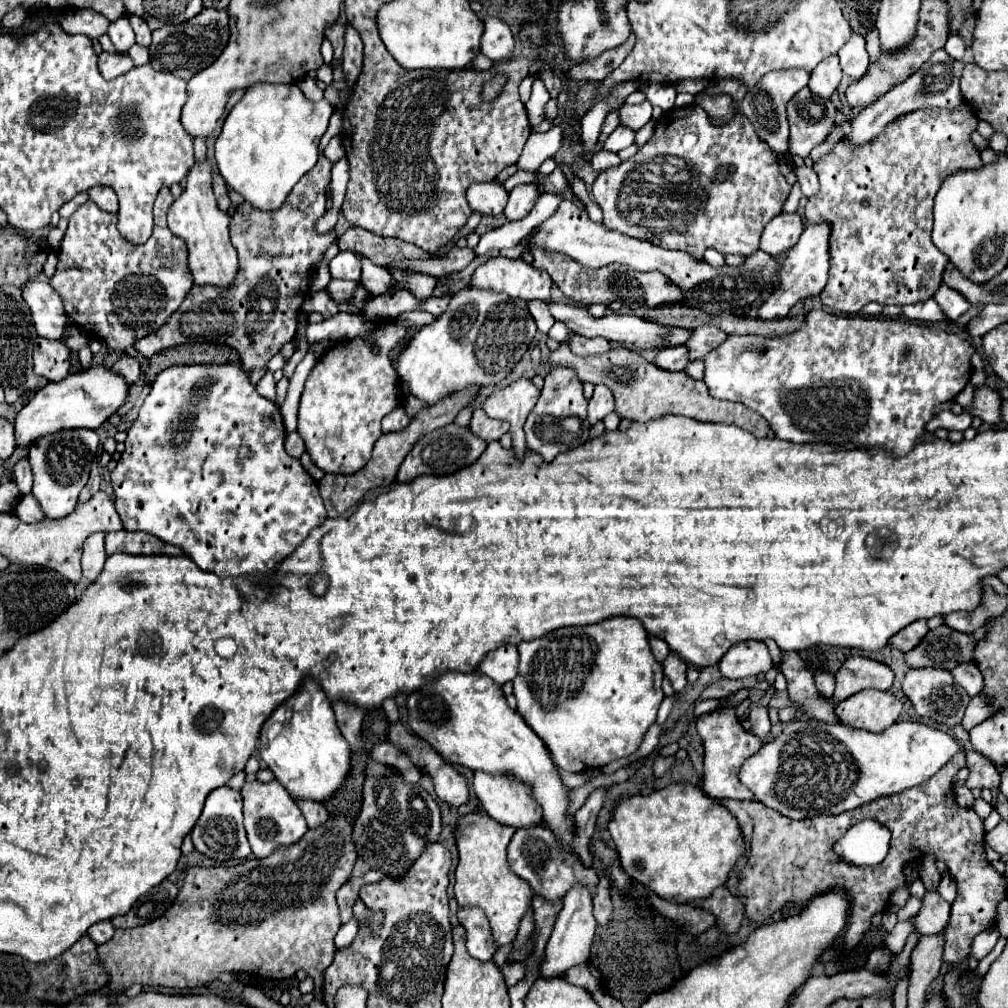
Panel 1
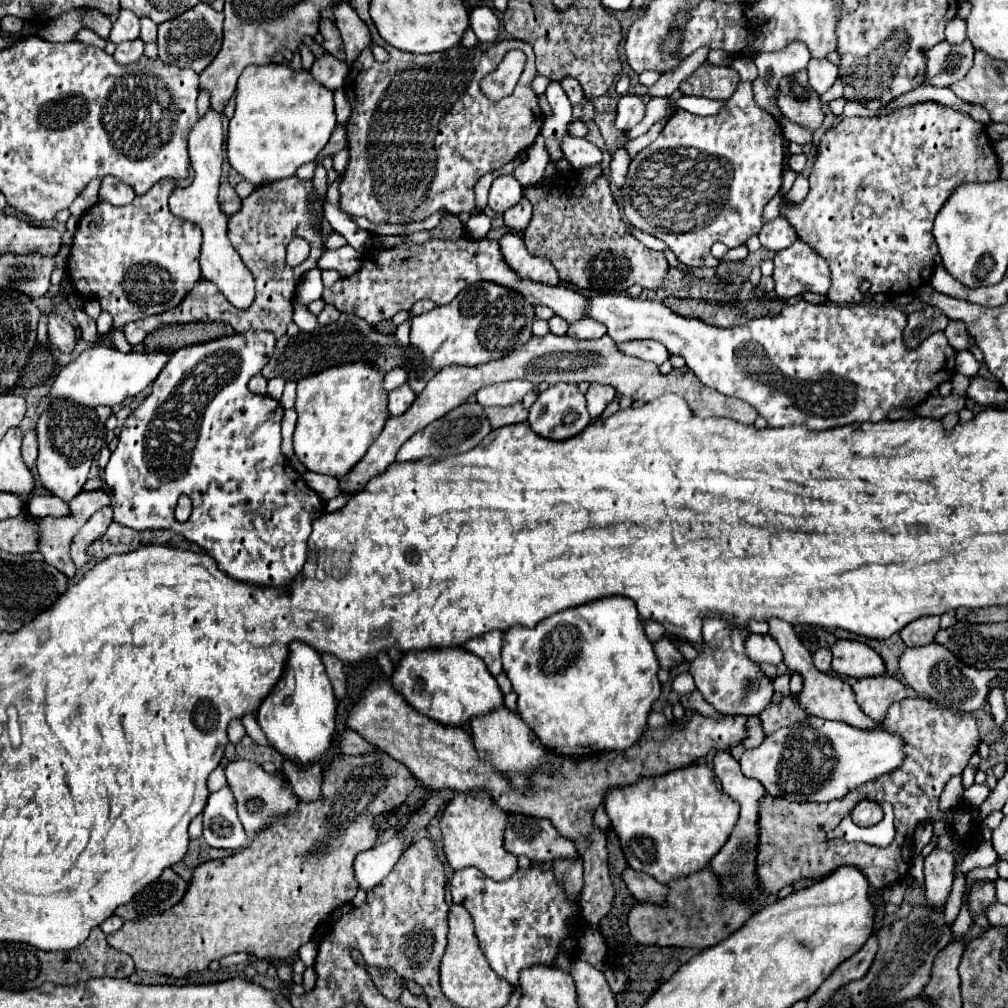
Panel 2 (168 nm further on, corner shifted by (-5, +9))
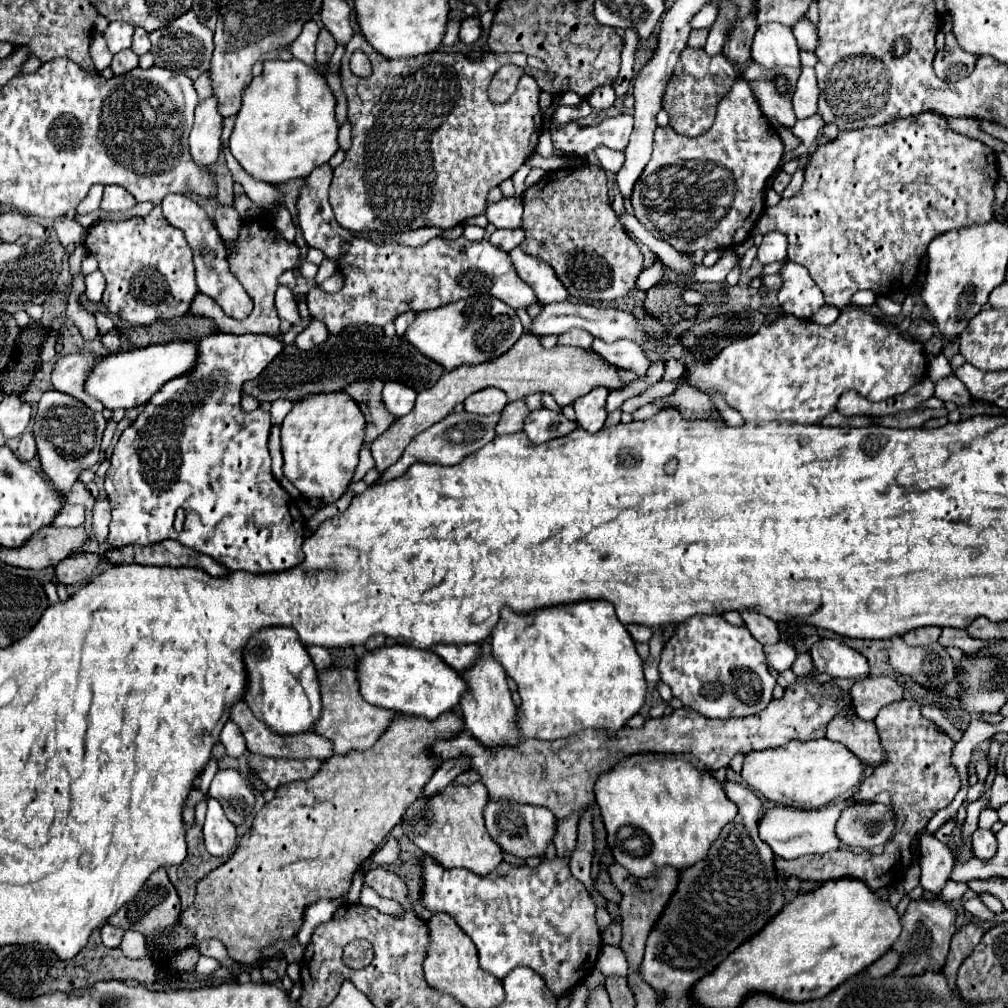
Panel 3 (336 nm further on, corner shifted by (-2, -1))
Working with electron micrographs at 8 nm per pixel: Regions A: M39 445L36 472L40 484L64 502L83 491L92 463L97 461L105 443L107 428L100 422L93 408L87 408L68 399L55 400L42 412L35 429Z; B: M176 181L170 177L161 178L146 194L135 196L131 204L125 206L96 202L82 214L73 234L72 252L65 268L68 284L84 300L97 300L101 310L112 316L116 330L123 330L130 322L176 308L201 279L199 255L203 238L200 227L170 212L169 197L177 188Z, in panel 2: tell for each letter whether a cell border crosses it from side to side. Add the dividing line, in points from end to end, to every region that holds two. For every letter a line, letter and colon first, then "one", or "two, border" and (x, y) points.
A: one
B: one

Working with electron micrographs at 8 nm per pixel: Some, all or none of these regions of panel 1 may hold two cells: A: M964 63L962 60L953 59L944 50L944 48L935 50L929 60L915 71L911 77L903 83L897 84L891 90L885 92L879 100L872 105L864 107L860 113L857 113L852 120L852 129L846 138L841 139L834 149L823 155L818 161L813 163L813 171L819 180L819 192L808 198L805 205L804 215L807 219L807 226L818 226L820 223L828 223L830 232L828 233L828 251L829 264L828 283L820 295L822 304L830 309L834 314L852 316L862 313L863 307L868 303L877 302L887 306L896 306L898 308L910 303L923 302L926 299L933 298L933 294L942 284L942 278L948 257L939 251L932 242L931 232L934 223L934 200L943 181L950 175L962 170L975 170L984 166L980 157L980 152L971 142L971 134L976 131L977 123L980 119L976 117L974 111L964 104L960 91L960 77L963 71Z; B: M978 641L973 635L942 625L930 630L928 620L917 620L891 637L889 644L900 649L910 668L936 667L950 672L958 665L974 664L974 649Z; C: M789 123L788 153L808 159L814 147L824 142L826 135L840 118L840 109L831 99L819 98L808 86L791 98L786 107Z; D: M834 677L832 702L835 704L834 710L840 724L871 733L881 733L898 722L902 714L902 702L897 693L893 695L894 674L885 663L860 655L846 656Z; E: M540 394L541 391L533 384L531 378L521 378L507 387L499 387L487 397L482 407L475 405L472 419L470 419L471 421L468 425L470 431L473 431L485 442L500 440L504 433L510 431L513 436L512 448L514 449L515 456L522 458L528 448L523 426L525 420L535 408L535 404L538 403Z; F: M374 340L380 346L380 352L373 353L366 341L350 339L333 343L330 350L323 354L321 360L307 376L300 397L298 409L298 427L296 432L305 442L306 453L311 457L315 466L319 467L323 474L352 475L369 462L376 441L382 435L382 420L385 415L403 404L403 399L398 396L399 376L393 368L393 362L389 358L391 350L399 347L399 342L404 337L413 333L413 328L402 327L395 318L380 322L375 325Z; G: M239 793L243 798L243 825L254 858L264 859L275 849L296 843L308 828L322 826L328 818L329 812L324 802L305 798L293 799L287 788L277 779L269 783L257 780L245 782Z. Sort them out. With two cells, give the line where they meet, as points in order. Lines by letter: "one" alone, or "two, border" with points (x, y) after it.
A: two, border (963, 104), (954, 107), (918, 108), (900, 114), (869, 141), (859, 145), (845, 138)
B: two, border (930, 630), (913, 649), (904, 654)
C: one
D: two, border (892, 690), (864, 688), (835, 704)
E: two, border (481, 407), (489, 416), (505, 420), (509, 424), (510, 430)
F: one
G: two, border (296, 800), (296, 805), (308, 827)

